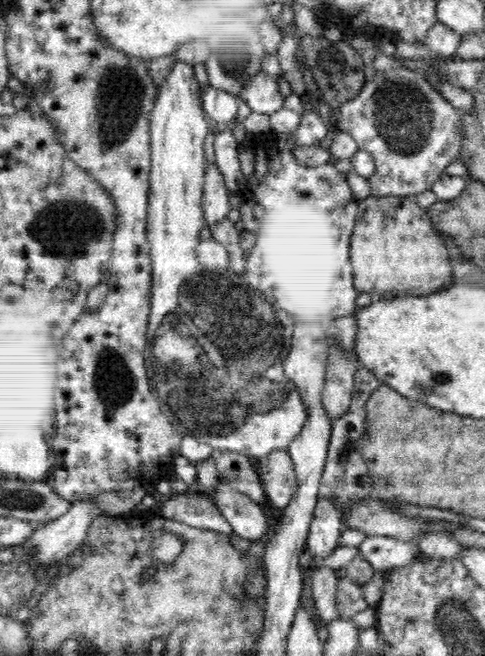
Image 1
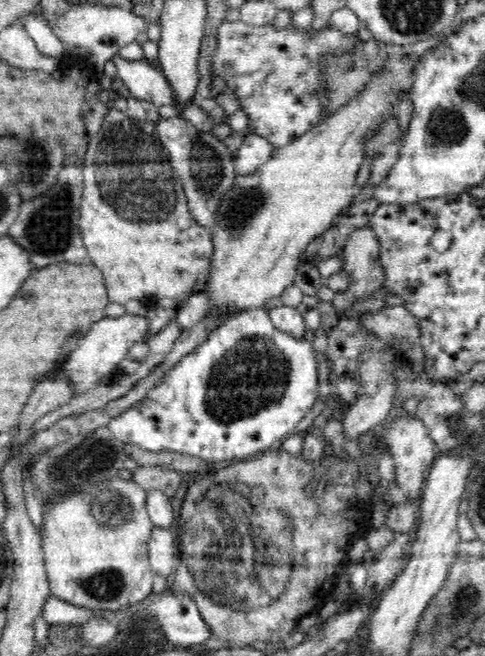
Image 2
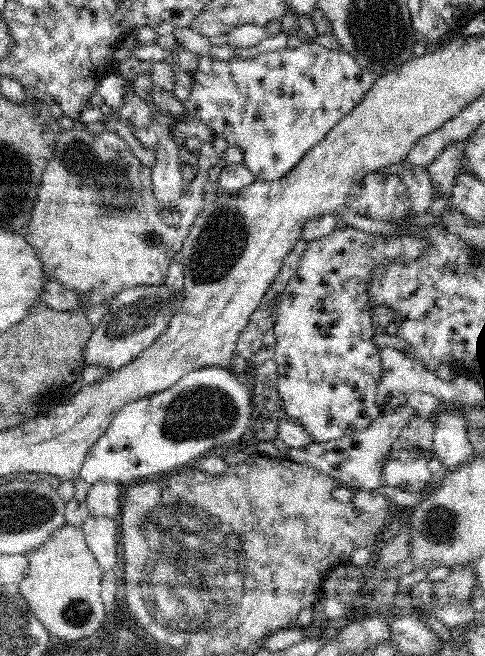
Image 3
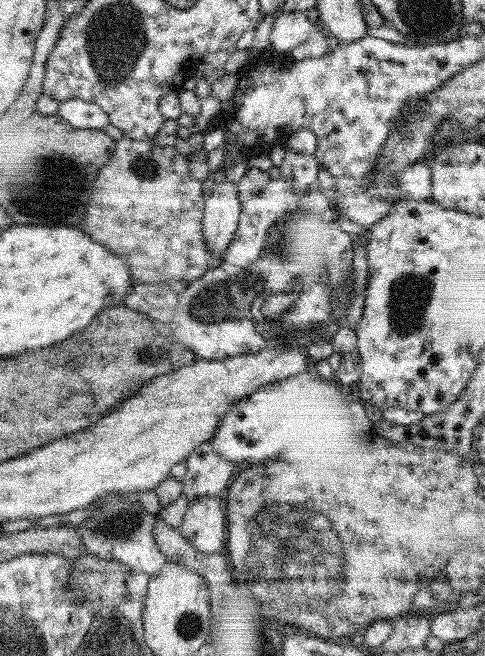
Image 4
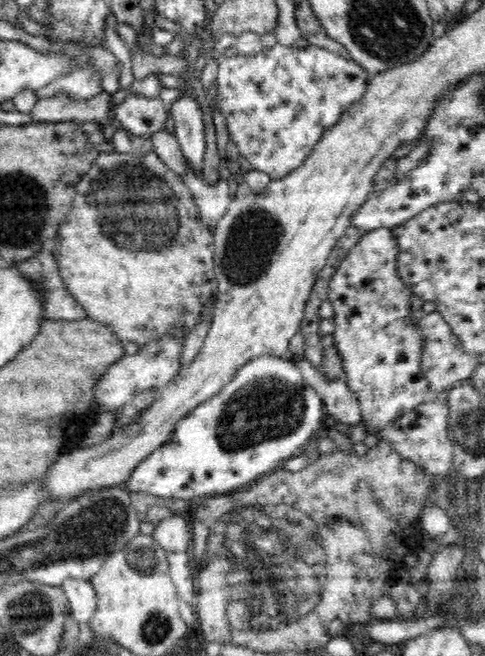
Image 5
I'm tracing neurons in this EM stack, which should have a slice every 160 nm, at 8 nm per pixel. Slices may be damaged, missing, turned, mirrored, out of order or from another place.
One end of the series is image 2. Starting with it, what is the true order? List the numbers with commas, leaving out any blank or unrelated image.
2, 5, 3, 4, 1

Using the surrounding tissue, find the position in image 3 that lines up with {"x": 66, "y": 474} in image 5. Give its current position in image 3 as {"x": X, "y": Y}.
{"x": 11, "y": 444}

